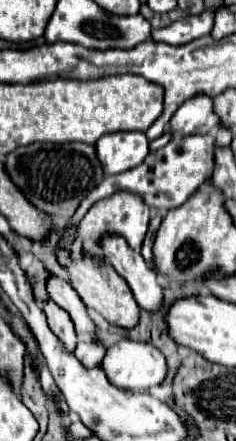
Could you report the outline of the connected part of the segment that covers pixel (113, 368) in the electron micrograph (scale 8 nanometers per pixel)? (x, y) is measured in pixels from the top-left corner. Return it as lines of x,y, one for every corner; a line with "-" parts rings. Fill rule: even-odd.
119,340
107,348
103,370
117,388
139,392
159,386
165,380
167,360
151,344

